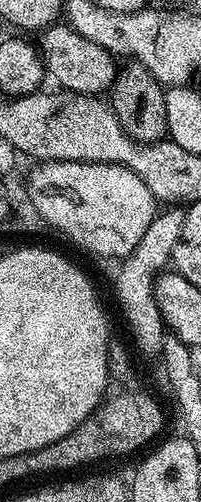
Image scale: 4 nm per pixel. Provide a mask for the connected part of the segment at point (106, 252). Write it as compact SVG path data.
M65 160L43 161L28 176L26 196L32 200L34 210L39 219L50 227L57 228L68 240L73 240L80 248L93 252L96 256L129 256L138 246L142 234L146 234L146 226L156 217L158 201L154 194L134 170L121 164L91 164L90 162L66 162Z

